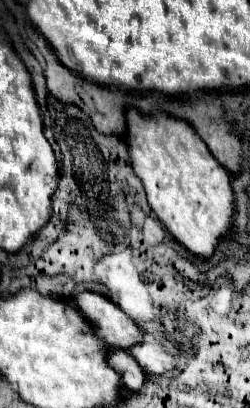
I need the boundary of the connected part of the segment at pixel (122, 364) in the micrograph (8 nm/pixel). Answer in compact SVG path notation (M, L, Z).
M112 349L110 351L110 365L120 373L124 385L130 389L130 391L140 391L142 385L146 383L146 371L138 365L138 361L128 353L128 351L122 351L122 349Z

